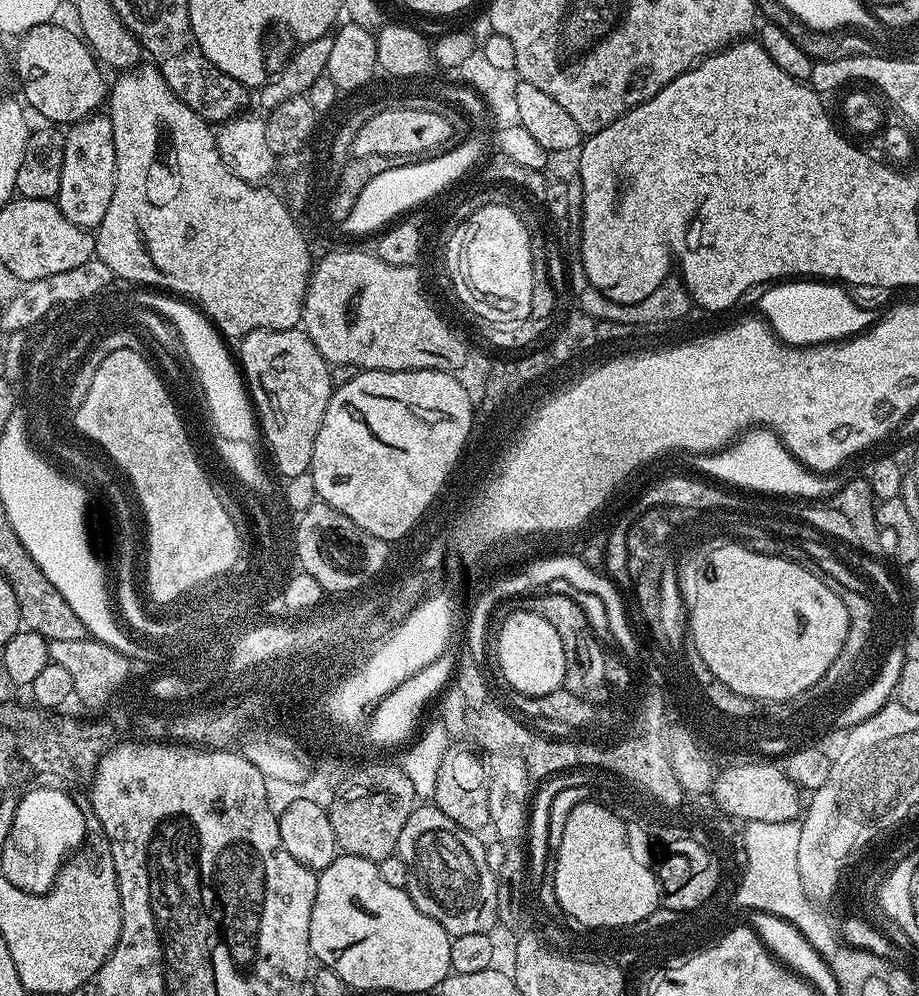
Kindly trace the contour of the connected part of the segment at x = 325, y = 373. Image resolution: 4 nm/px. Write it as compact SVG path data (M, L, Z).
M299 327L286 330L254 330L240 341L238 364L247 385L248 395L255 407L256 415L268 429L267 442L270 452L276 452L280 467L277 473L289 478L304 476L311 466L311 455L314 454L314 442L322 426L328 403L332 401L333 386L330 382L330 365L322 358L318 346Z

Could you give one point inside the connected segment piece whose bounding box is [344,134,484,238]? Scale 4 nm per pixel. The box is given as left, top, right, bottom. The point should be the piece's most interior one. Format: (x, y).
(398, 189)

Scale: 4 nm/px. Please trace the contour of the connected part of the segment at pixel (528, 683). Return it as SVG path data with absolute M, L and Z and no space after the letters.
M509 611L506 616L508 617L501 622L500 633L496 636L496 664L508 683L507 687L528 697L551 696L552 693L563 689L566 678L566 650L562 650L562 638L558 638L554 626L550 626L546 618L533 612Z

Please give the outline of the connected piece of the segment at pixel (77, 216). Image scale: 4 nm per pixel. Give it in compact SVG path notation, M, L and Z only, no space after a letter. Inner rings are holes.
M93 114L67 129L64 137L62 182L55 198L62 214L74 226L95 230L99 228L110 198L114 198L116 159L114 158L114 126L106 114Z

